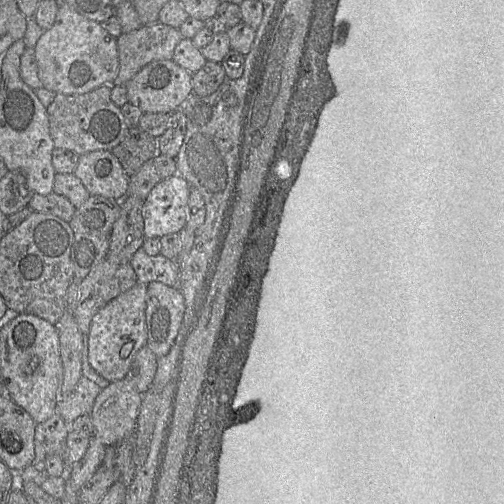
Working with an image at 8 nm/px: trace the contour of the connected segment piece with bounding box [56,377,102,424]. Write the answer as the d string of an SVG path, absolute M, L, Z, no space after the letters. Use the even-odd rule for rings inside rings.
M85 377L79 382L75 394L61 394L60 388L56 416L62 417L73 424L79 417L90 414L101 389L102 387L98 387Z

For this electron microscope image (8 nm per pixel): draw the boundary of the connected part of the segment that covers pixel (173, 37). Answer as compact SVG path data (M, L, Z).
M162 24L140 25L131 33L123 33L117 39L118 71L112 85L127 85L139 71L155 61L173 61L175 50L182 40L181 28Z

